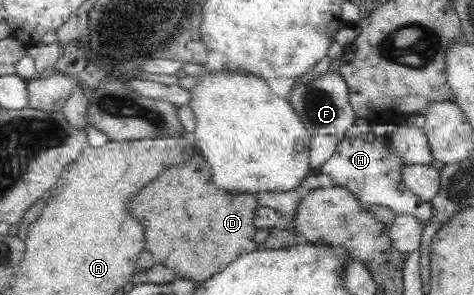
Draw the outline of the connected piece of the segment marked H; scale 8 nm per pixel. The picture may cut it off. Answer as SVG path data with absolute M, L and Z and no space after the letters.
M368 133L368 135L357 136L353 139L348 137L340 141L334 155L322 165L322 168L320 168L317 173L332 177L334 186L346 188L346 190L352 192L361 203L386 207L390 209L392 213L395 213L395 215L402 215L402 213L413 215L425 224L426 221L430 219L430 216L433 215L434 210L430 202L422 201L422 199L418 198L410 189L406 188L406 184L402 181L401 176L404 167L405 164L402 162L400 155L397 155L394 148L392 148L389 139L375 137L373 134Z

